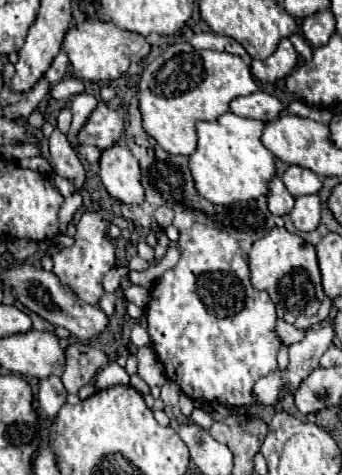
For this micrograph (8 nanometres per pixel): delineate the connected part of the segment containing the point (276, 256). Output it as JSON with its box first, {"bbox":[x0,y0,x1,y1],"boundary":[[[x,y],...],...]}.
{"bbox":[247,226,325,316],"boundary":[[[275,226],[263,238],[253,242],[247,264],[251,270],[253,286],[257,290],[265,290],[277,308],[283,308],[293,316],[317,314],[325,294],[321,288],[321,274],[319,274],[317,254],[313,244],[305,242],[297,234],[287,232],[283,226]]]}

